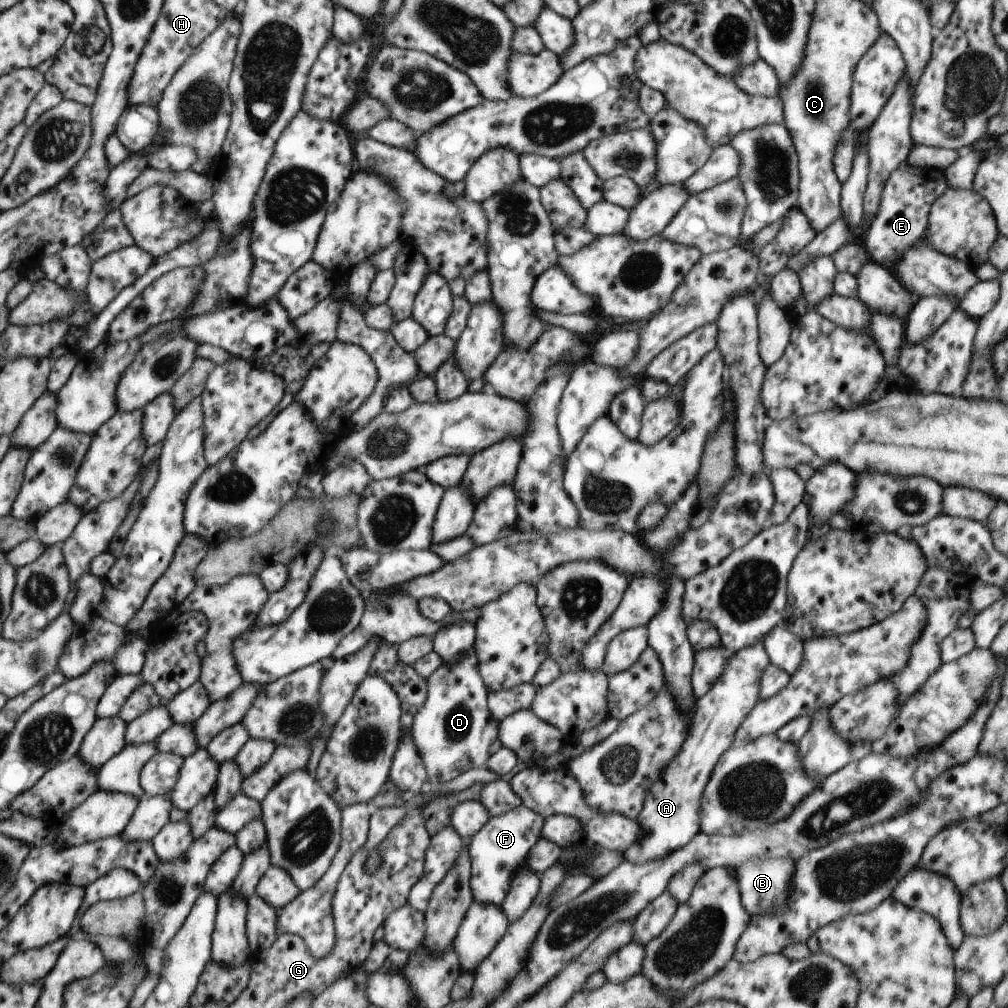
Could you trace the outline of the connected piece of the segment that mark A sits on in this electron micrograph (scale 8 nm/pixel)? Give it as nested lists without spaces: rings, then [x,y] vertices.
[[[763,640],[742,648],[736,654],[728,655],[718,682],[708,694],[698,700],[698,712],[694,716],[692,730],[684,740],[678,756],[670,762],[670,768],[662,772],[662,780],[650,787],[644,808],[636,818],[640,822],[641,836],[639,842],[626,849],[623,856],[634,864],[644,864],[652,859],[665,859],[670,852],[682,848],[701,830],[700,796],[702,790],[714,770],[714,764],[726,752],[726,748],[734,746],[735,732],[744,722],[748,713],[759,700],[759,684],[766,667],[770,664]]]

